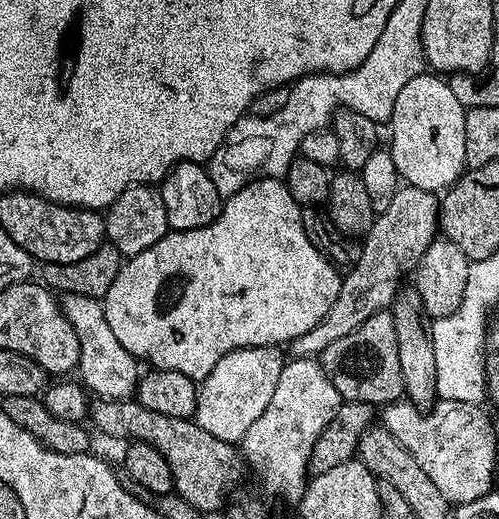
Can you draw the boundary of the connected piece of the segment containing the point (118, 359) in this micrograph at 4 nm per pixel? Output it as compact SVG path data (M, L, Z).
M67 294L62 297L61 307L65 318L77 330L79 339L78 375L88 393L94 394L100 400L126 400L134 397L135 389L139 387L141 375L140 361L135 359L121 342L113 335L109 322L105 322L105 310L96 297L81 294Z

